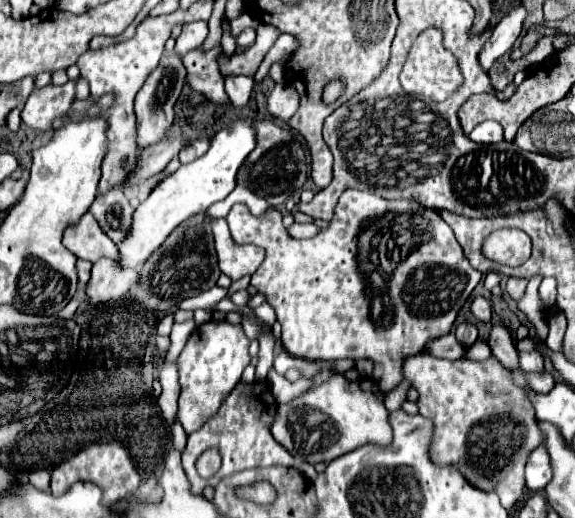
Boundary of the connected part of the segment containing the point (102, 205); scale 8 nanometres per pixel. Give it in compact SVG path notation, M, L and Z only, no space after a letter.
M115 189L115 191L109 191L105 195L99 195L91 209L93 217L97 219L97 223L101 225L103 233L115 243L119 245L127 235L129 235L129 229L131 229L131 219L133 219L133 207L131 203L127 201L127 197L123 195L123 191Z

